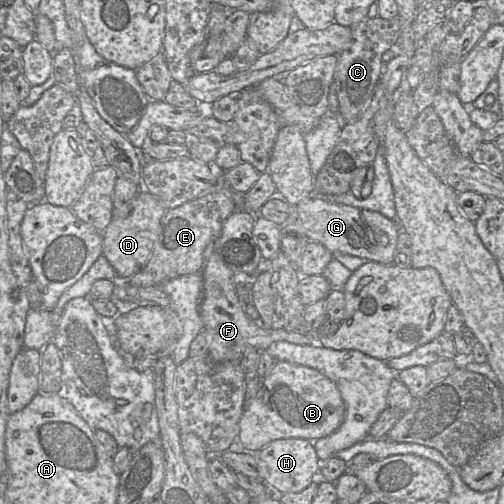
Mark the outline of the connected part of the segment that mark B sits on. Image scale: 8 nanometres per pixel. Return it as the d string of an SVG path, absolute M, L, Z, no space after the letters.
M275 361L270 373L261 379L256 396L245 405L239 421L237 441L249 453L257 453L277 439L318 440L338 429L344 421L345 411L339 389L318 370L286 361Z

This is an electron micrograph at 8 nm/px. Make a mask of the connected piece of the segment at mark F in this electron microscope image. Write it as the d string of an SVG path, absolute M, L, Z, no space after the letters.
M210 244L204 252L204 266L202 268L203 294L200 302L200 316L208 344L208 355L214 362L239 362L249 349L266 350L268 346L277 341L286 341L293 344L311 344L312 339L296 331L285 328L263 329L247 316L240 301L234 273L226 266L220 256L213 251Z

